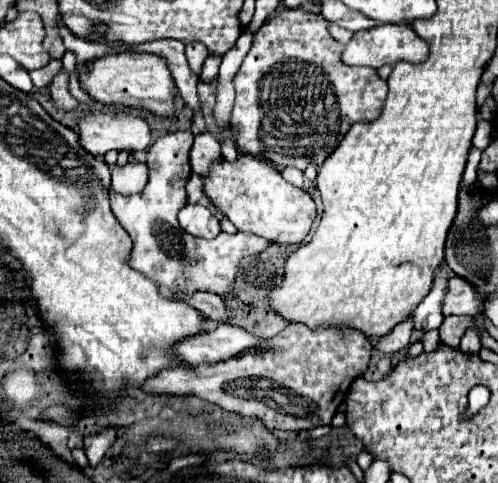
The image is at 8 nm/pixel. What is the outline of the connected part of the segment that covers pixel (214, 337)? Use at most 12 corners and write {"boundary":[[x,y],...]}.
{"boundary":[[218,325],[182,341],[188,365],[220,363],[266,345],[236,325]]}

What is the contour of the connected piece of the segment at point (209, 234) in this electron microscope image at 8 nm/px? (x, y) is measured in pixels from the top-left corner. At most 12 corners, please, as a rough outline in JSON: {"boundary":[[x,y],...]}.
{"boundary":[[186,205],[180,225],[194,237],[214,239],[220,223],[204,205]]}

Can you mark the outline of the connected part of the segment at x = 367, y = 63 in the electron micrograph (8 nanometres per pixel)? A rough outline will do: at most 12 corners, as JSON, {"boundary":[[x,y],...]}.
{"boundary":[[408,23],[356,31],[346,65],[420,63],[428,45]]}

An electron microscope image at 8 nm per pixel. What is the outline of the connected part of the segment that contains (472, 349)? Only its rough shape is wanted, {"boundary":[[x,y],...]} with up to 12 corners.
{"boundary":[[466,331],[460,351],[472,355],[482,349],[478,333]]}

